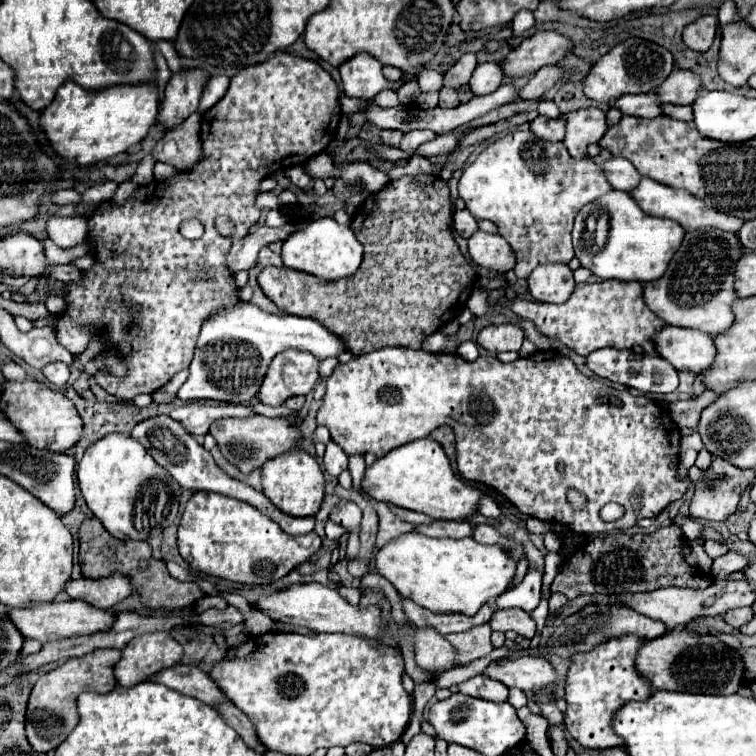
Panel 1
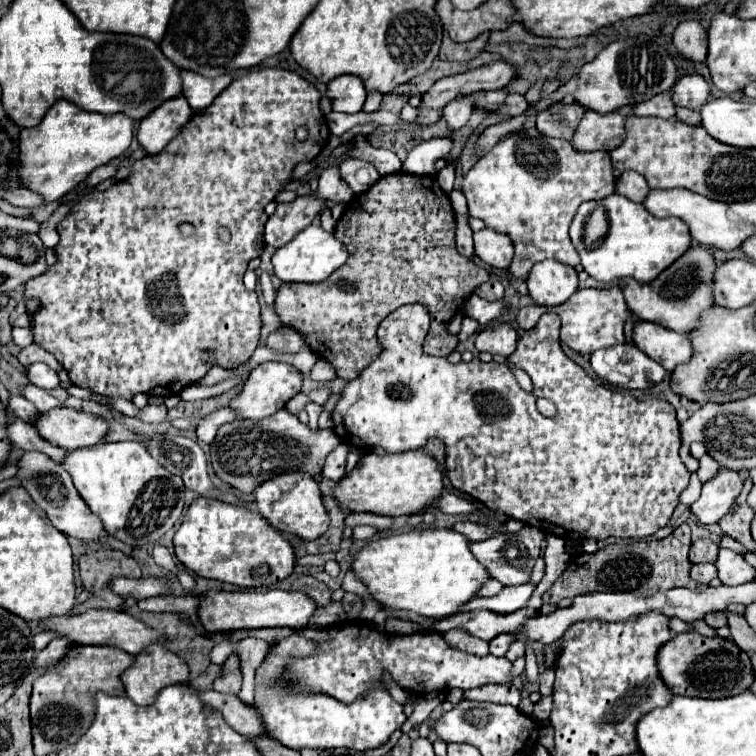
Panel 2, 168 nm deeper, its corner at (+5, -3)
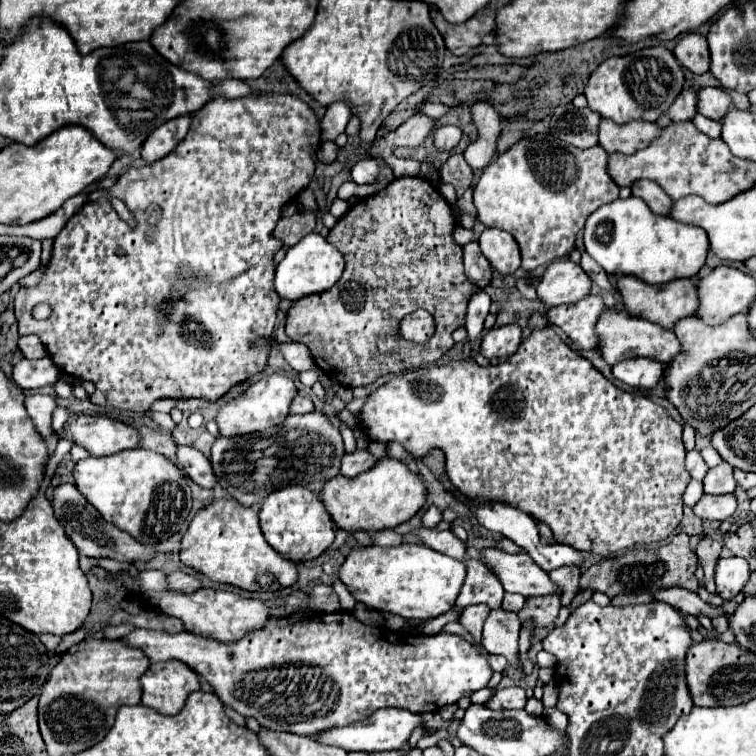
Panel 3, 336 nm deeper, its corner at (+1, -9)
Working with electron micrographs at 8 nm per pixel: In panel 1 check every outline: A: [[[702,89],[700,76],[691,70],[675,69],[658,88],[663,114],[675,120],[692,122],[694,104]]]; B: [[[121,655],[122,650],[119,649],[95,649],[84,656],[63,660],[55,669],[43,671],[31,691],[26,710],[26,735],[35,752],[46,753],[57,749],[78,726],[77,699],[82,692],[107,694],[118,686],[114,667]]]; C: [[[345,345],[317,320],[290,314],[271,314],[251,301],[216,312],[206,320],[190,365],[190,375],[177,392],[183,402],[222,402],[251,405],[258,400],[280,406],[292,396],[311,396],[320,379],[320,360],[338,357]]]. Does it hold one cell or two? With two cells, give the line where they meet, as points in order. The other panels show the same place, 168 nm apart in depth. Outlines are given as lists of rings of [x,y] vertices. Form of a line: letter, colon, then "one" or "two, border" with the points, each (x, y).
A: two, border (662, 103), (670, 102), (691, 105)
B: one
C: two, border (319, 360), (307, 351), (281, 351), (266, 368), (256, 391), (256, 399)

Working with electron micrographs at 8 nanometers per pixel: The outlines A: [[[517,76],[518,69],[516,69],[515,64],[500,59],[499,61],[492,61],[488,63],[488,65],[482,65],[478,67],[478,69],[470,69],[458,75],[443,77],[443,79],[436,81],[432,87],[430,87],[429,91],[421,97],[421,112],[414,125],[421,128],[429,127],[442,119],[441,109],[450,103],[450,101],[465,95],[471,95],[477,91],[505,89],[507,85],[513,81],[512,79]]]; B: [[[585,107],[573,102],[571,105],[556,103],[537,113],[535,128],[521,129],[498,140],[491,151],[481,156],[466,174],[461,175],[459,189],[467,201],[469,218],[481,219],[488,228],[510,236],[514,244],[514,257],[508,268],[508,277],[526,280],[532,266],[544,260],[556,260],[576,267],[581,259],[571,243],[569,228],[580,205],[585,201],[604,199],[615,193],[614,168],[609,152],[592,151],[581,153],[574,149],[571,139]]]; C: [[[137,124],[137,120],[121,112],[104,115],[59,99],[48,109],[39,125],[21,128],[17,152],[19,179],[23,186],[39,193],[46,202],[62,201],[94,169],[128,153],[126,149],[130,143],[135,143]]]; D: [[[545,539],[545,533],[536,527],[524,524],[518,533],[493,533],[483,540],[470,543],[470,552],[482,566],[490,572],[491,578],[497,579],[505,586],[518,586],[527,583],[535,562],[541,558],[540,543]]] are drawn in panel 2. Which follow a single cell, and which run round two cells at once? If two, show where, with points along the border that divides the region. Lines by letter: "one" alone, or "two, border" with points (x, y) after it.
A: one
B: two, border (534, 128), (542, 134), (570, 141)
C: one
D: one

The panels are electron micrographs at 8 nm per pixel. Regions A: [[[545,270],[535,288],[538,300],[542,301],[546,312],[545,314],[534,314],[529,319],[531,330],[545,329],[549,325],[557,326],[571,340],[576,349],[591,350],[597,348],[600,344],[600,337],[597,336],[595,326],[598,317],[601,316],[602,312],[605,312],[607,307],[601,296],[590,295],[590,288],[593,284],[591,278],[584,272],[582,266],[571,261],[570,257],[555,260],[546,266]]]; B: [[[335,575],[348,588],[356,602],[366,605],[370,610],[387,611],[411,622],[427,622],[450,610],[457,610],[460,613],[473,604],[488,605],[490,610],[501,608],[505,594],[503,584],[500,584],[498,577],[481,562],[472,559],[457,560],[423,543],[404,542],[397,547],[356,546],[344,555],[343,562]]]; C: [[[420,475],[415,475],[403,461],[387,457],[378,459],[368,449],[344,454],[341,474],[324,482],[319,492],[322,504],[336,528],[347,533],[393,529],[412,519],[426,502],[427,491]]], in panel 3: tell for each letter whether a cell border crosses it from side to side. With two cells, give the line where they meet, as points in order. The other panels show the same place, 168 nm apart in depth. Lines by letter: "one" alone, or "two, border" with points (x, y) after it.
A: two, border (589, 294), (575, 302), (563, 303), (546, 309)
B: two, border (466, 561), (465, 578), (453, 602), (453, 609)
C: two, border (379, 460), (373, 466), (355, 476), (341, 475)

